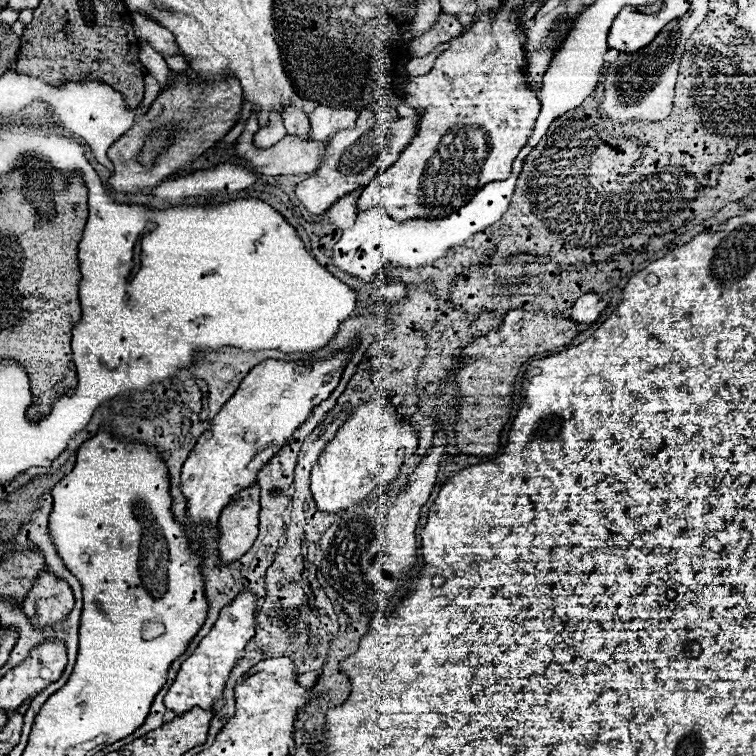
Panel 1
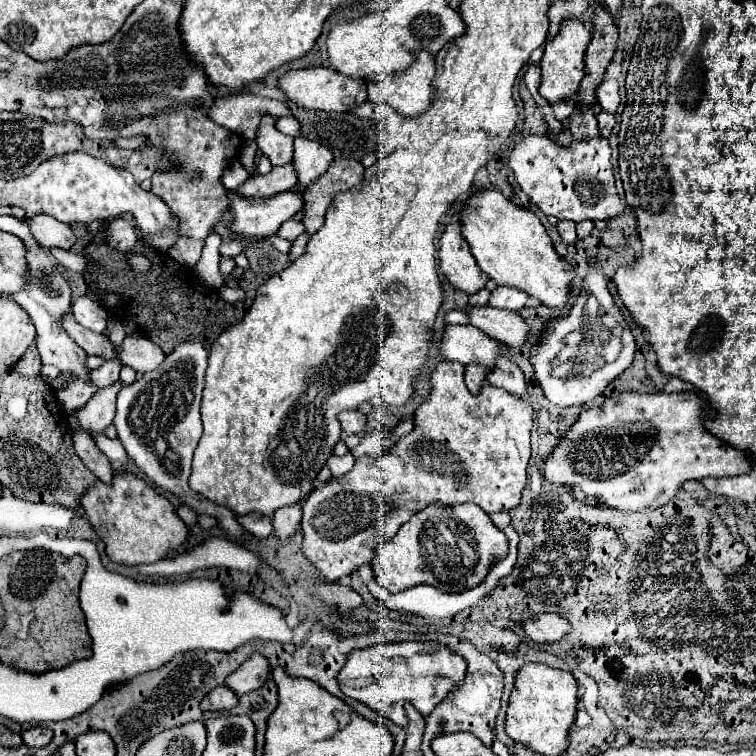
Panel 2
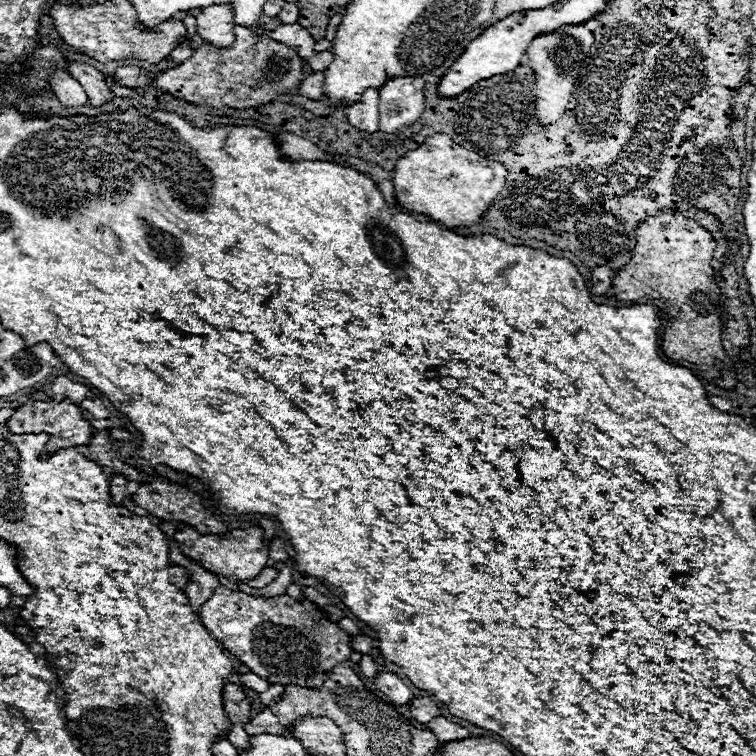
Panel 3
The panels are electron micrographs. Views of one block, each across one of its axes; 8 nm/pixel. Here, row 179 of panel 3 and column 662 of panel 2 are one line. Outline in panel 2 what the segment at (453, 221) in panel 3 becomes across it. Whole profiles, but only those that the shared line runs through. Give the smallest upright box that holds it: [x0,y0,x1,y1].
[544,392,754,512]

